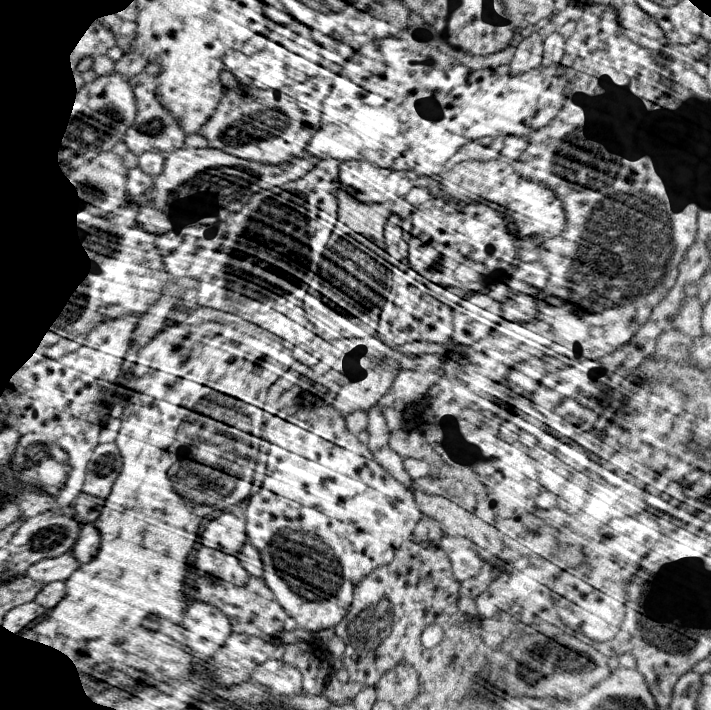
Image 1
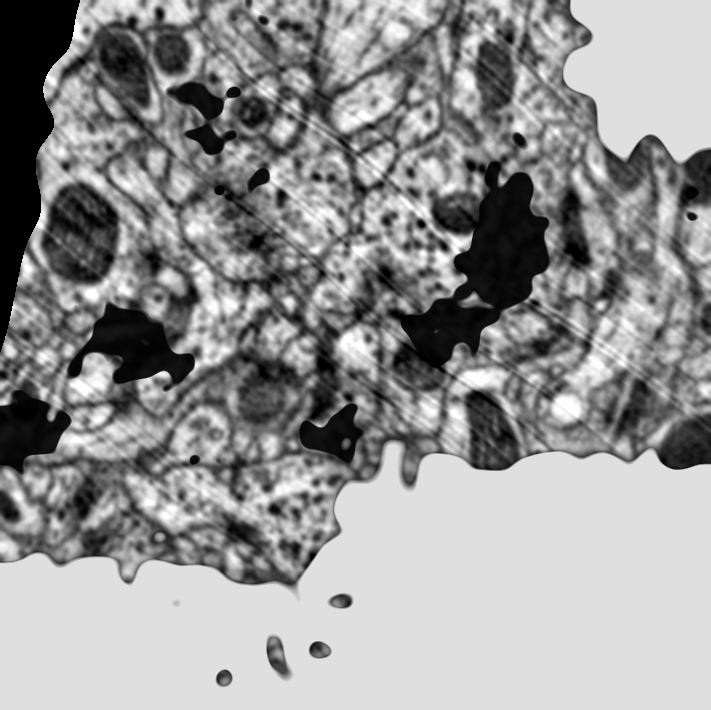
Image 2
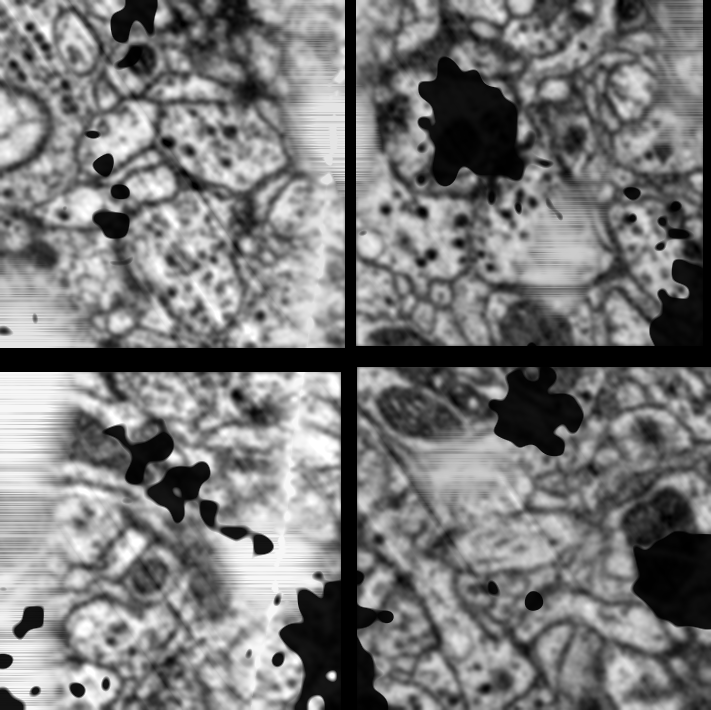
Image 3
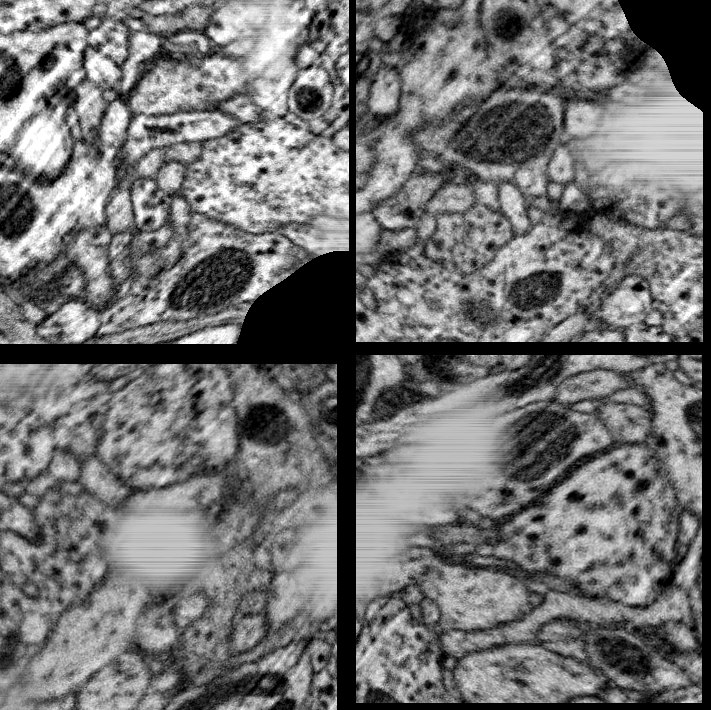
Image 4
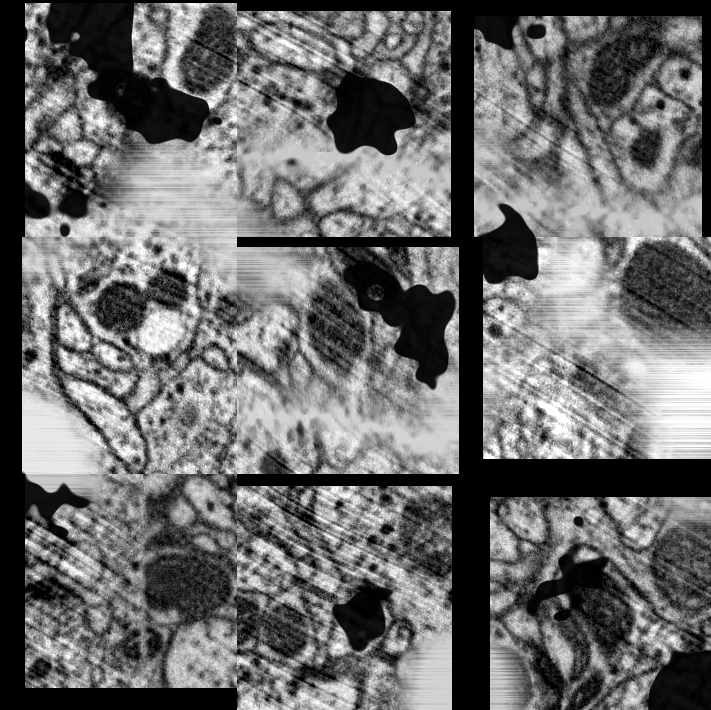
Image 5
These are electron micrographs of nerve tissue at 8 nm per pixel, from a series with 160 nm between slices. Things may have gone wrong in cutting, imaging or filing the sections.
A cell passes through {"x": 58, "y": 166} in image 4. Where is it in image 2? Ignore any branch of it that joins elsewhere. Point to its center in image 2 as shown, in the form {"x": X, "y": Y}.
{"x": 348, "y": 393}

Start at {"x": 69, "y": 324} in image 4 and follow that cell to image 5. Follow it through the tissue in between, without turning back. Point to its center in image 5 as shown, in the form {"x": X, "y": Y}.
{"x": 497, "y": 543}

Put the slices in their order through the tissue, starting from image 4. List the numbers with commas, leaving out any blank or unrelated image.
4, 3, 2, 5, 1

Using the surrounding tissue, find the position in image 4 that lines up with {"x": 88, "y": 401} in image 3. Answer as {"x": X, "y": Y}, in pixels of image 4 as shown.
{"x": 515, "y": 171}

